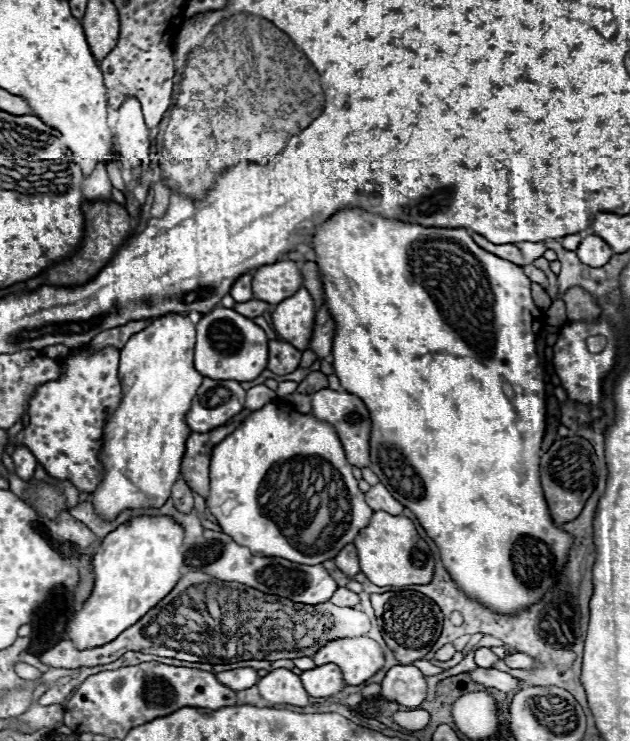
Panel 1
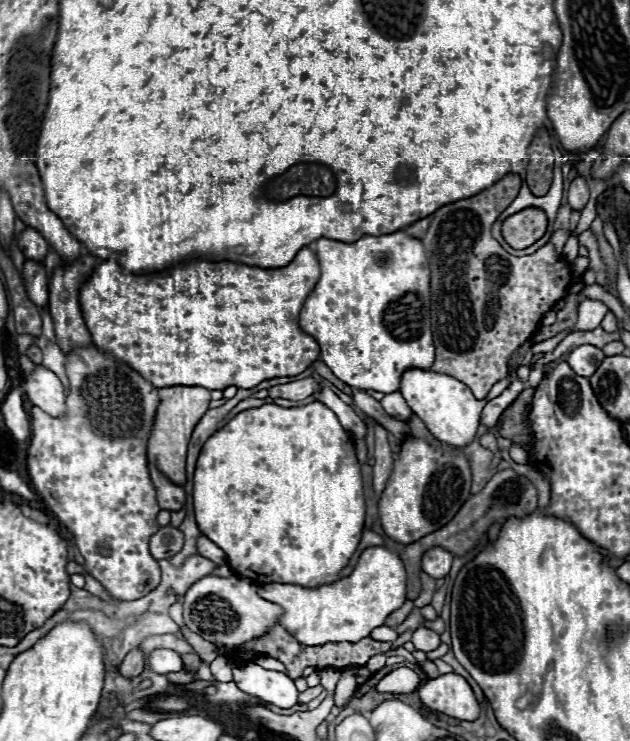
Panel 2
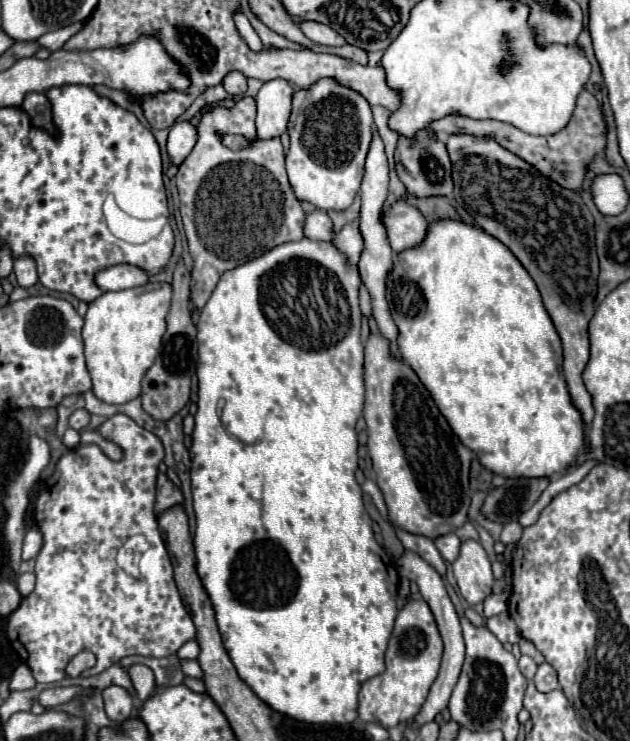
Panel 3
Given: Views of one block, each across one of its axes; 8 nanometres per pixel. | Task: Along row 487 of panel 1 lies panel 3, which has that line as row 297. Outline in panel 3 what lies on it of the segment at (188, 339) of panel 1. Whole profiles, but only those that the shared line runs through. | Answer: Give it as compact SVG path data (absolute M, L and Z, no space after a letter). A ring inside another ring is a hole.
M146 284L140 288L104 292L92 304L84 318L82 338L86 346L86 364L92 376L92 392L106 404L124 404L140 396L140 382L152 366L160 340L166 332L166 314L172 302L170 284Z

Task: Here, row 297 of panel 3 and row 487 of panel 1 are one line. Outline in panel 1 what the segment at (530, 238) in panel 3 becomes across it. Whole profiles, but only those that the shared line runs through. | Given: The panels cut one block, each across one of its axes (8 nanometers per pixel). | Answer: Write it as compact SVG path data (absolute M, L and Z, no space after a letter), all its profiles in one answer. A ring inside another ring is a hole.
M566 436L554 440L550 450L540 458L540 482L544 490L544 498L550 510L550 516L556 524L572 522L578 518L586 500L596 488L600 476L600 460L592 448L592 444L580 436Z

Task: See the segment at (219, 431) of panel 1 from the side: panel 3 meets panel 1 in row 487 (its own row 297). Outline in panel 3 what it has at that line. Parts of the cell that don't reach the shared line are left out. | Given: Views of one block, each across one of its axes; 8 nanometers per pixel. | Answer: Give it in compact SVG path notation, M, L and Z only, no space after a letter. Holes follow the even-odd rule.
M248 96L238 100L230 110L216 106L206 112L198 124L198 142L176 174L180 214L190 256L194 260L190 300L196 310L204 308L218 278L226 270L246 264L278 244L304 238L304 212L288 184L280 138L254 142L250 148L238 152L226 148L218 138L220 132L254 138L254 116L256 102Z

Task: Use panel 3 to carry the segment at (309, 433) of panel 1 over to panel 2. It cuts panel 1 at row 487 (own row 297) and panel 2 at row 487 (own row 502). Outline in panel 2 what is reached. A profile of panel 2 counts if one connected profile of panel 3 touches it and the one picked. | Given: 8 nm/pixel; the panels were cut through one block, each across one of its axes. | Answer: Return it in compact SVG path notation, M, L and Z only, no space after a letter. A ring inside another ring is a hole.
M320 402L298 406L298 408L264 404L262 408L244 410L238 416L234 416L224 428L220 428L212 438L208 438L208 442L202 446L202 452L196 464L196 474L194 474L194 512L196 512L196 522L200 532L226 552L228 566L240 576L246 576L246 570L250 570L258 584L278 582L278 584L296 584L304 588L316 588L316 586L338 582L340 572L348 566L350 558L358 548L358 542L364 530L364 520L366 520L366 500L364 500L360 462L356 458L354 442L348 436L348 432L340 426L336 414Z

